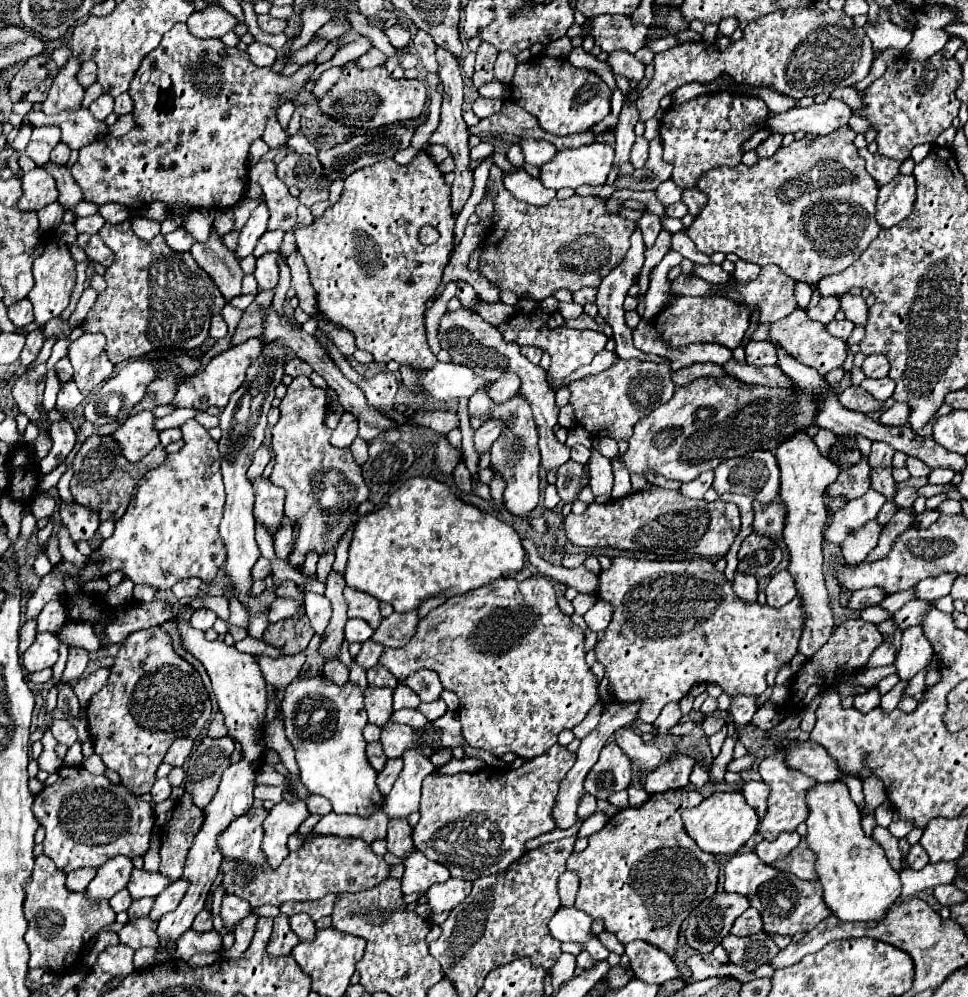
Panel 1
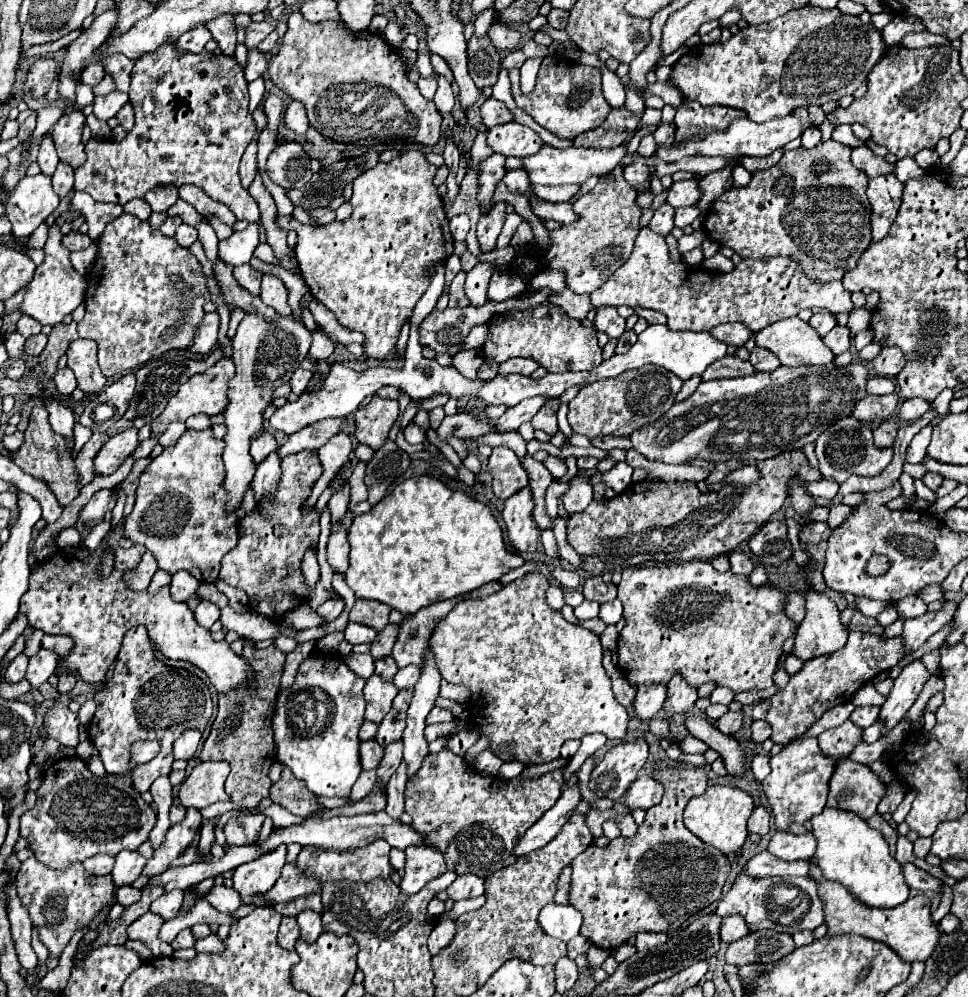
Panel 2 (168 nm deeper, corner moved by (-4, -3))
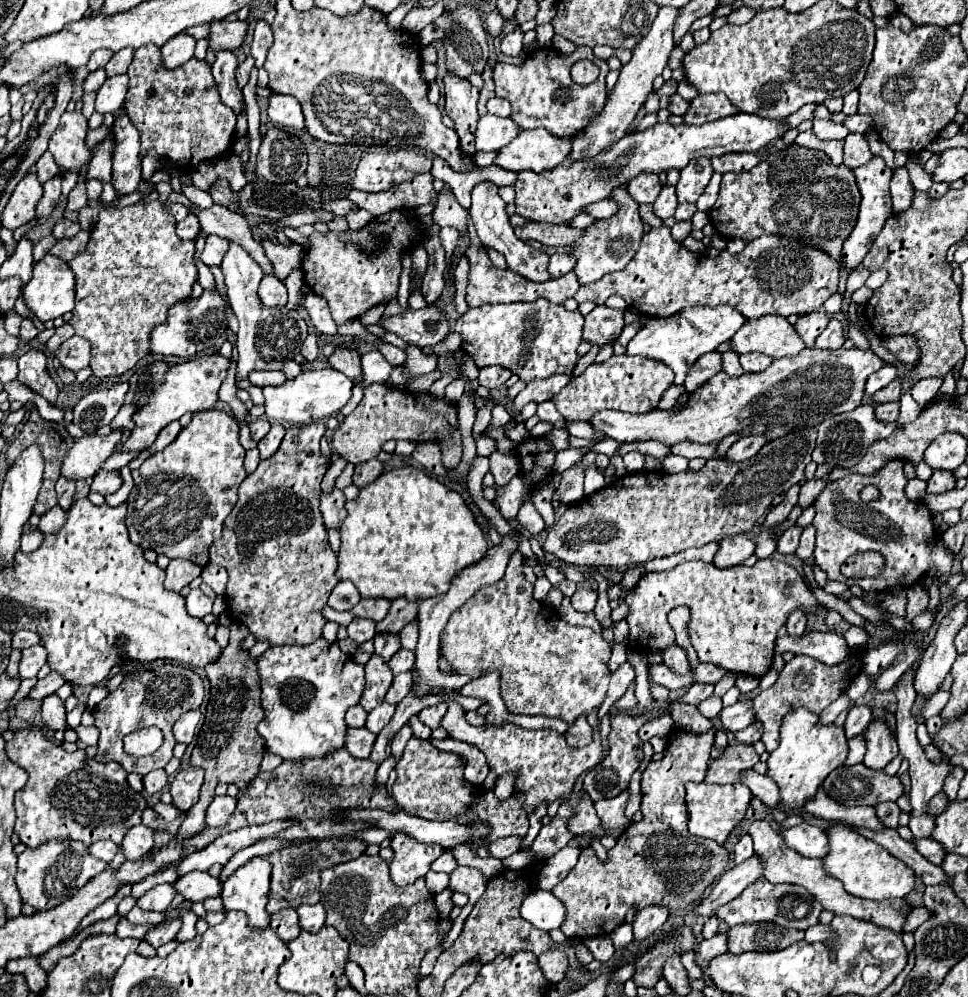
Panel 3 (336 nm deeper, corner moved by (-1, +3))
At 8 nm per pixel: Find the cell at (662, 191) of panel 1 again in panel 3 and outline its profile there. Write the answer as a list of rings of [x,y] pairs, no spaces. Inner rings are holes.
[[[691,160],[685,170],[681,170],[681,178],[677,182],[677,198],[679,202],[697,202],[703,194],[705,186],[709,184],[713,174],[711,160]]]

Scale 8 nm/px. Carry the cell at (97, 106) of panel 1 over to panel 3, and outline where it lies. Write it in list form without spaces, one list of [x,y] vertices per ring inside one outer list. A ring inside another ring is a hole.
[[[127,74],[107,78],[105,84],[103,84],[103,86],[99,88],[99,92],[97,92],[95,110],[97,110],[99,114],[107,114],[107,112],[119,110],[119,108],[123,106],[123,102],[125,102],[127,84],[129,84]]]

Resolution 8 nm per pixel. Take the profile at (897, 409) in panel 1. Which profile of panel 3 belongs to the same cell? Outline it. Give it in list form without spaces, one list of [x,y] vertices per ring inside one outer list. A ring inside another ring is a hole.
[[[929,378],[929,380],[919,380],[917,384],[913,384],[911,388],[911,396],[915,398],[915,402],[919,406],[925,406],[929,404],[929,400],[933,400],[941,388],[943,380],[937,380],[937,378]]]

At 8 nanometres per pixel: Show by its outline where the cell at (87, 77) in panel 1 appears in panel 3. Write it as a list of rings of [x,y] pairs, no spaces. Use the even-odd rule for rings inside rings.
[[[95,50],[95,52],[91,54],[91,58],[89,58],[87,68],[93,72],[93,70],[97,70],[97,68],[105,66],[105,64],[111,60],[111,56],[113,56],[113,54],[115,54],[115,52],[109,52],[109,50]]]

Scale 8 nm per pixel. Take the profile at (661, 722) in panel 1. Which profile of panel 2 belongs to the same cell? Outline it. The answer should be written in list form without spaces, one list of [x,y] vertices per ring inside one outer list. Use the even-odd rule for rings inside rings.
[[[674,676],[668,684],[668,698],[664,702],[664,712],[668,716],[674,714],[688,714],[698,700],[696,688],[688,686],[680,676]]]

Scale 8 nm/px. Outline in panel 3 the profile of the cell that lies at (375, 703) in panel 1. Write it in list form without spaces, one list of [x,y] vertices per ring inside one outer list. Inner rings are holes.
[[[373,654],[371,660],[365,664],[365,688],[361,694],[361,706],[369,712],[373,710],[377,704],[383,702],[389,686],[391,686],[393,674],[389,672],[389,666],[385,660],[381,660],[381,656]]]

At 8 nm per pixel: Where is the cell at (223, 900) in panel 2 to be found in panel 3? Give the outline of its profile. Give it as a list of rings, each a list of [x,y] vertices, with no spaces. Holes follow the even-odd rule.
[[[189,872],[187,876],[177,878],[173,886],[185,900],[191,900],[191,902],[203,902],[205,898],[221,896],[219,880],[209,876],[207,872]]]

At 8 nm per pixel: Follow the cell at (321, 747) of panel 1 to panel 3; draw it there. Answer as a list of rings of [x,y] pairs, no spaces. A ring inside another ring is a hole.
[[[319,638],[309,646],[271,646],[259,656],[257,668],[261,684],[261,708],[265,712],[257,732],[265,740],[269,752],[295,762],[303,758],[323,758],[335,748],[343,748],[347,730],[345,712],[349,706],[359,704],[363,692],[363,664],[355,662],[353,656],[343,654],[337,642]]]

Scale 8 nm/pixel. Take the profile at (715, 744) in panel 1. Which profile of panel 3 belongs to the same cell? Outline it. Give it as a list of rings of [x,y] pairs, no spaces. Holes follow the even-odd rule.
[[[731,744],[707,768],[705,782],[709,782],[709,784],[739,782],[741,780],[741,772],[747,770],[747,768],[751,770],[757,762],[759,762],[759,754],[753,750],[753,746],[747,746],[747,744]]]

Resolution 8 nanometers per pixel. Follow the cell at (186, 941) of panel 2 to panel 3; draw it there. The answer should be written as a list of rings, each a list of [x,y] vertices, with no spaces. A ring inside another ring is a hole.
[[[169,920],[169,924],[161,922],[161,924],[153,926],[153,928],[143,936],[143,940],[147,940],[153,948],[159,948],[161,944],[171,942],[171,940],[175,938],[175,934],[177,934],[179,928],[181,928],[181,920]]]

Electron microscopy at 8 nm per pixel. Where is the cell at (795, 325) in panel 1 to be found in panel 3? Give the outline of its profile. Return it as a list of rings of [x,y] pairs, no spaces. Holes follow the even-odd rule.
[[[761,316],[757,320],[745,320],[737,334],[733,334],[731,350],[735,354],[761,352],[771,358],[793,358],[805,344],[795,328],[781,316]]]

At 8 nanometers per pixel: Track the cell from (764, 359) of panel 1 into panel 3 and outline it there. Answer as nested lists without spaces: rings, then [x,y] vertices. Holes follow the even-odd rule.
[[[753,352],[753,354],[743,354],[743,356],[739,356],[739,360],[741,360],[743,370],[745,370],[745,372],[753,372],[753,374],[767,370],[767,368],[771,366],[771,362],[773,362],[769,356],[757,354],[757,352]]]

